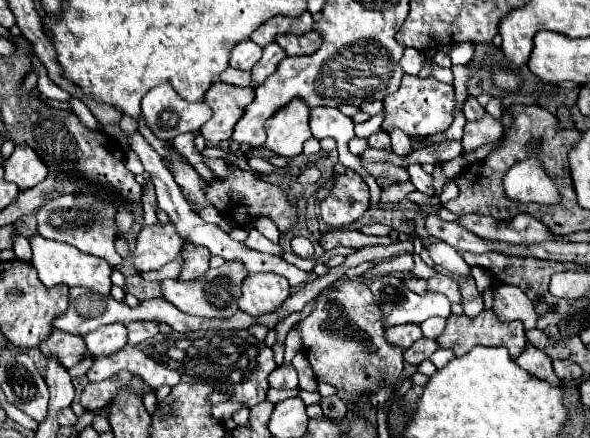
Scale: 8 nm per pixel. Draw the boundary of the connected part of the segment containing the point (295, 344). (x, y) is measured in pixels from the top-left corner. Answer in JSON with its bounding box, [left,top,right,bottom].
[285,325,301,361]

